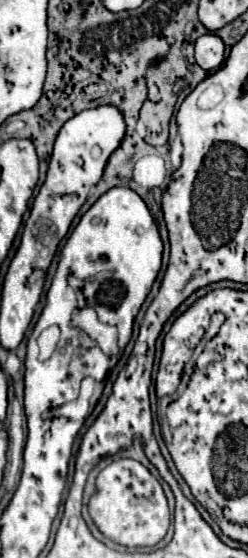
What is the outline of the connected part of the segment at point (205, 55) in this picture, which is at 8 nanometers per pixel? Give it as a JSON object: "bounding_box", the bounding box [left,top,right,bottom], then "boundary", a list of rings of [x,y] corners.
{"bounding_box":[196,33,224,69],"boundary":[[[214,33],[202,35],[196,41],[196,63],[202,69],[218,69],[224,61],[224,43]]]}

